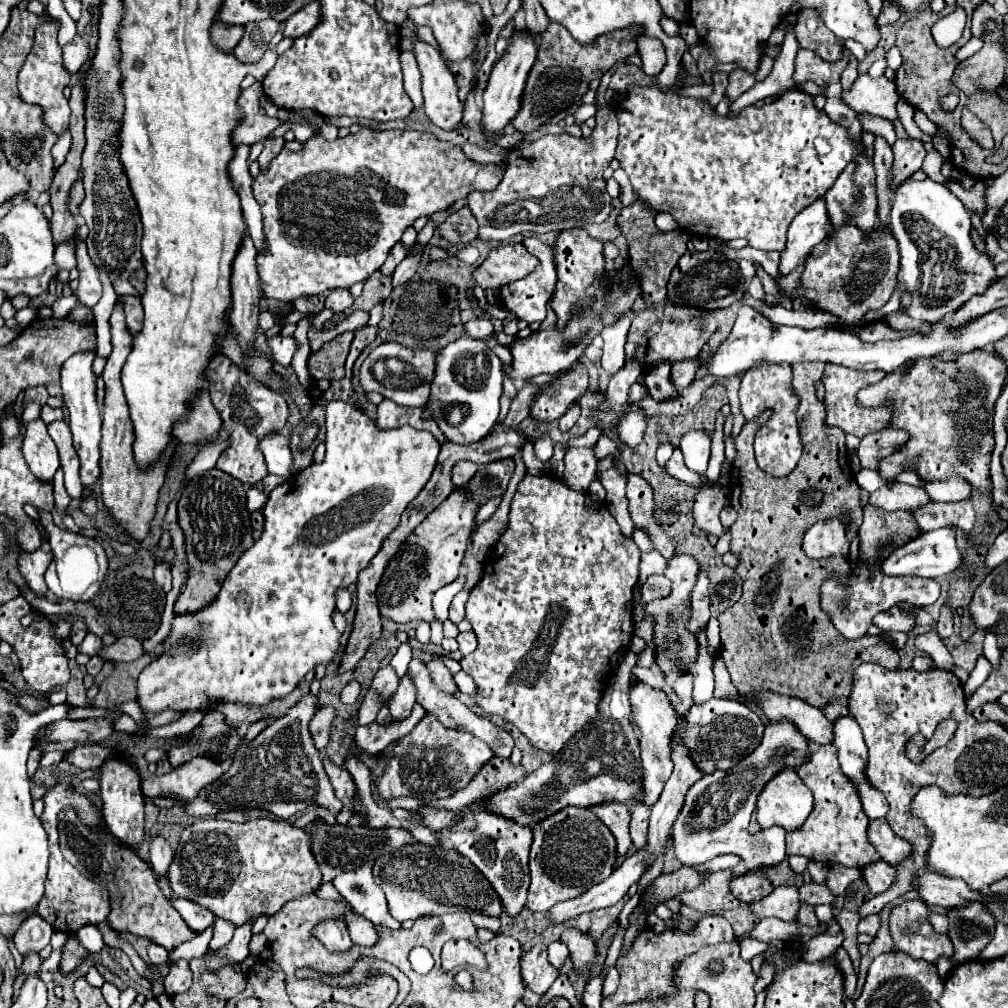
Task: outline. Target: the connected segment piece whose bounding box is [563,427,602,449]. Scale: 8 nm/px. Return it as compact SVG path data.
M597 427L590 428L584 435L577 438L572 438L565 445L563 449L569 449L569 447L588 447L594 445L598 439L602 436L602 432Z

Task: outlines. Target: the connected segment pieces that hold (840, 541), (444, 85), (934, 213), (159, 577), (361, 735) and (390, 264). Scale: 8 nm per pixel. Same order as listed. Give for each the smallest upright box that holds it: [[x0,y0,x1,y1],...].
[[803,519,849,559],[401,21,463,131],[863,179,997,325],[155,563,171,593],[355,703,425,755],[381,243,409,275]]

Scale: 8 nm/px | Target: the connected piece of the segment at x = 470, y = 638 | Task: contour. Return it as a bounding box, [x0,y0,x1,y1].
[457,631,477,655]

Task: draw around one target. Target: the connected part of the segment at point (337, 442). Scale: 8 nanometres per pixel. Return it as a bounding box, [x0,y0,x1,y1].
[137,401,441,713]

